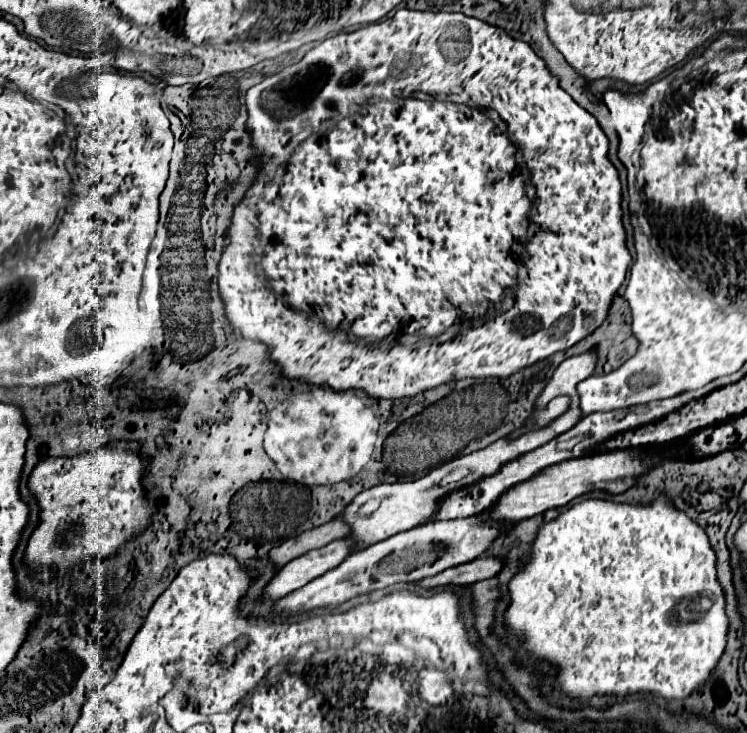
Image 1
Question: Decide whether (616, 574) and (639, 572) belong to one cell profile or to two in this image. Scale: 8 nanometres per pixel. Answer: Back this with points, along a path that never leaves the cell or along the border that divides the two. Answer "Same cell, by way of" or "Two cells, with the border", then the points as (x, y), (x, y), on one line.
Same cell, by way of (627, 571)

